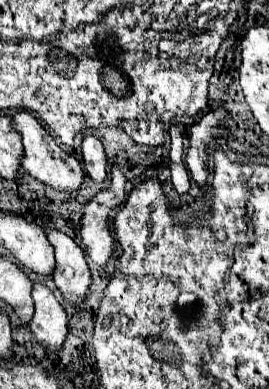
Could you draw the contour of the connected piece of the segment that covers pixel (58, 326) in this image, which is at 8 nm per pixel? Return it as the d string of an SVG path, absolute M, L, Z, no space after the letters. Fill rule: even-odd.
M34 283L32 297L36 311L30 321L30 331L44 349L58 351L68 335L66 311L44 283Z

